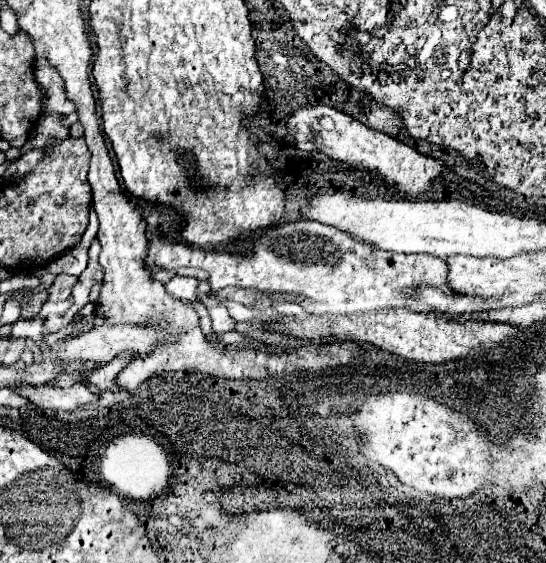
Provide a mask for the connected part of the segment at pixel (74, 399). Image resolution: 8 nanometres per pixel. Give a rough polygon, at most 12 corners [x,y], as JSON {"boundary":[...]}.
{"boundary":[[84,384],[20,386],[40,408],[66,410],[100,400]]}

